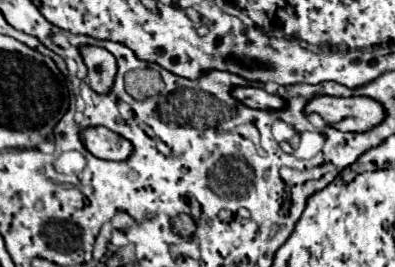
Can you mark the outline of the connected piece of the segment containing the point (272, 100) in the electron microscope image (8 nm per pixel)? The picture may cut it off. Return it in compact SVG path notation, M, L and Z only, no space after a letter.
M238 87L232 93L240 103L254 107L254 109L264 109L264 111L272 111L272 109L284 109L286 103L284 99L280 99L278 95L270 95L264 89L256 89L256 87Z

